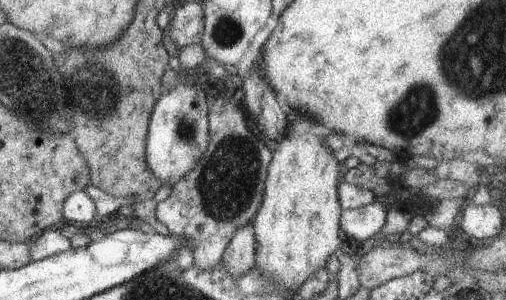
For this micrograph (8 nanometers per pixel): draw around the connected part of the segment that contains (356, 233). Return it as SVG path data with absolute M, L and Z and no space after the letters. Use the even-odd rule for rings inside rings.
M374 202L358 209L343 211L340 228L343 237L355 240L359 245L378 234L386 223L388 210Z

